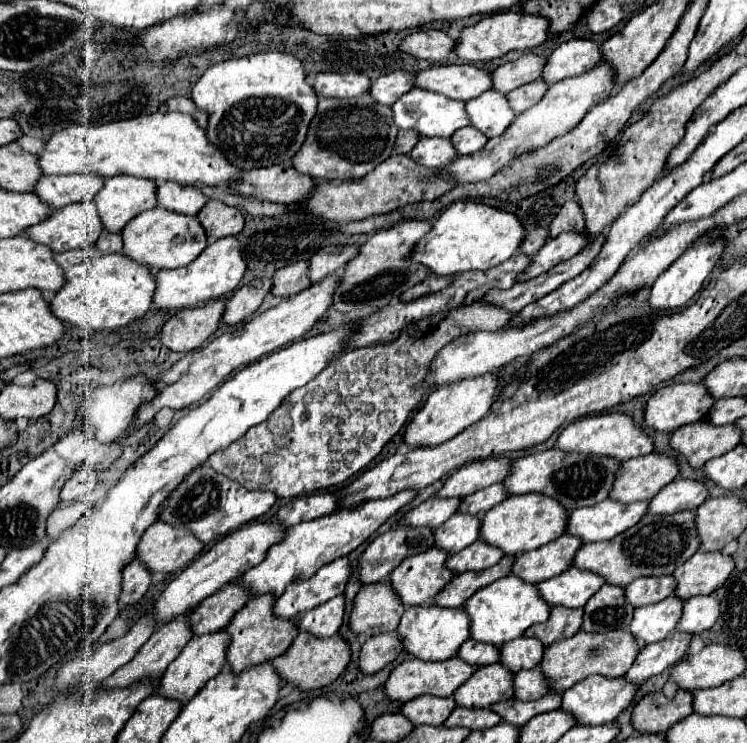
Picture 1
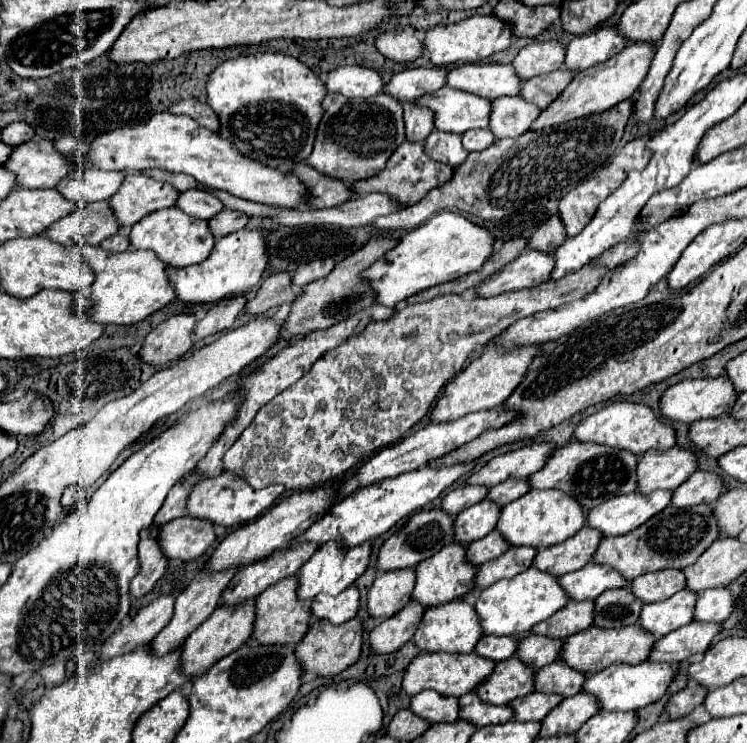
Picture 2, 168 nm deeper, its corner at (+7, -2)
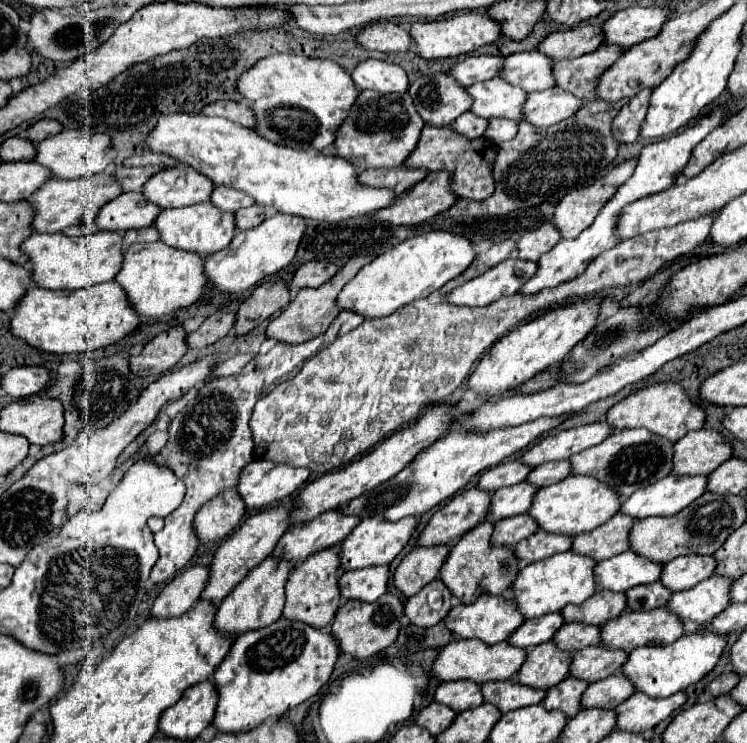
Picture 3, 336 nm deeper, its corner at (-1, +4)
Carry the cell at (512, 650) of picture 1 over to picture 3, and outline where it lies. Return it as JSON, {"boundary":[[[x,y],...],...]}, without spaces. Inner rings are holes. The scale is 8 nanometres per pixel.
{"boundary":[[[563,624],[555,634],[553,634],[553,644],[559,646],[561,650],[581,650],[591,644],[599,644],[599,626],[589,626],[589,624]]]}

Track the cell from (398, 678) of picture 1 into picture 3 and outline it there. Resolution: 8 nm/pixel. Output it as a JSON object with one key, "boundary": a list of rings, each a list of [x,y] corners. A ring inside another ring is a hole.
{"boundary":[[[451,640],[447,646],[439,648],[439,654],[431,666],[431,676],[437,678],[439,682],[473,680],[477,684],[491,682],[491,680],[509,680],[521,668],[523,658],[525,658],[525,652],[509,646],[507,642],[489,646],[477,640]]]}

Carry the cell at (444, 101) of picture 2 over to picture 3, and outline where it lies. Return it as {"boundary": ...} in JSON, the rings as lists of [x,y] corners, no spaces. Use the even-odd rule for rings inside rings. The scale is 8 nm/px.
{"boundary":[[[501,78],[475,82],[467,88],[467,94],[473,98],[469,112],[481,118],[521,118],[521,102],[525,100],[525,92]]]}

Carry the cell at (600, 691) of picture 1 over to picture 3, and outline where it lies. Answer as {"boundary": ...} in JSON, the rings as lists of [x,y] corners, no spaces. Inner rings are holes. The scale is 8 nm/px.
{"boundary":[[[697,632],[685,634],[667,646],[641,646],[629,654],[621,666],[621,674],[633,682],[635,690],[651,698],[667,698],[699,682],[717,664],[725,642],[725,636],[717,636],[713,632]]]}

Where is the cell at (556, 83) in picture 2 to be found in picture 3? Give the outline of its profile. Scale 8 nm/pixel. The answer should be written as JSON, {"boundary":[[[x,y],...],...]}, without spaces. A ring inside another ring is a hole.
{"boundary":[[[599,46],[595,52],[573,60],[561,60],[553,64],[555,86],[583,100],[595,98],[597,78],[619,58],[621,50],[613,50],[613,46]]]}

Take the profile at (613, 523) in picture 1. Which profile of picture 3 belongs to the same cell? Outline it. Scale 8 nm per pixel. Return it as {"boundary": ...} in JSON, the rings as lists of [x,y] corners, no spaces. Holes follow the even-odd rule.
{"boundary":[[[665,476],[655,484],[637,490],[621,502],[619,512],[631,518],[649,518],[649,516],[669,516],[677,514],[693,498],[699,498],[705,492],[707,476]]]}

